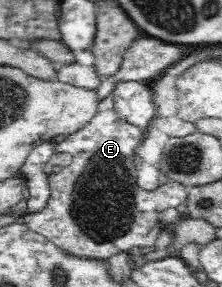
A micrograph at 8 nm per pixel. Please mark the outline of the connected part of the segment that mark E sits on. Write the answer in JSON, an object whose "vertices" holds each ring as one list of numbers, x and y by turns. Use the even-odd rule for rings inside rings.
{"vertices":[[113,96,102,100,98,113,77,133,69,134,63,142,56,144,55,152,69,152,73,156,70,165,48,177,50,195,47,205,36,214,28,212,22,221,34,232,50,240,57,248,68,254,77,254,88,259,107,259,131,249,154,247,161,218,159,214,186,203,188,188,179,182,167,182,156,190,146,190,137,183,140,174,134,162,136,145,145,137,145,130,122,120,116,113]]}

